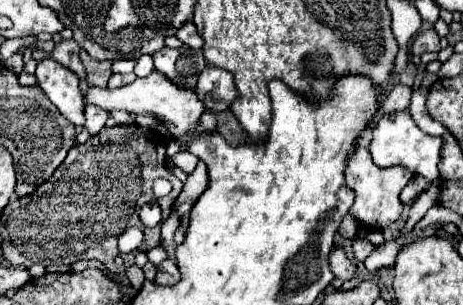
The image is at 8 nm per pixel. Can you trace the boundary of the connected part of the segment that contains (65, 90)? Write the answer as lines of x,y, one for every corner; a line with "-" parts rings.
45,58
35,70
37,86
47,94
47,98
57,106
57,110
75,126
83,126
83,94
79,90
79,76
67,66
53,58

